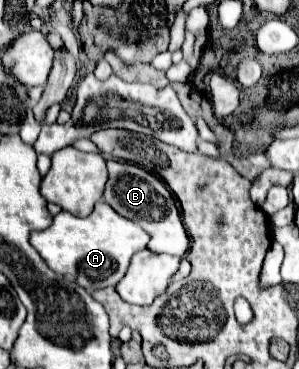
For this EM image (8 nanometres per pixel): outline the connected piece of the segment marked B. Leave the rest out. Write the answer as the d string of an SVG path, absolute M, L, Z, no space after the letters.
M108 160L108 172L110 172L110 178L106 182L104 200L118 214L136 222L138 226L142 226L152 236L150 242L148 242L148 248L152 252L164 252L164 254L184 258L188 254L188 248L190 248L192 240L186 234L182 216L176 208L176 200L174 200L172 192L168 190L168 186L156 174L146 172L142 166L130 164L130 162Z

